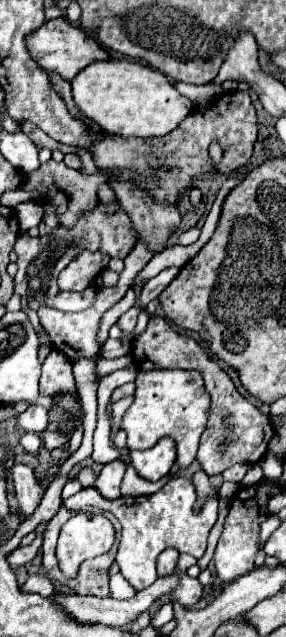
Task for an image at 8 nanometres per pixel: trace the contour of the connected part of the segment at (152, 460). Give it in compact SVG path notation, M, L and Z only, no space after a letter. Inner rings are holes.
M170 437L160 439L152 449L130 451L136 473L148 481L160 481L166 477L176 461L176 445Z

